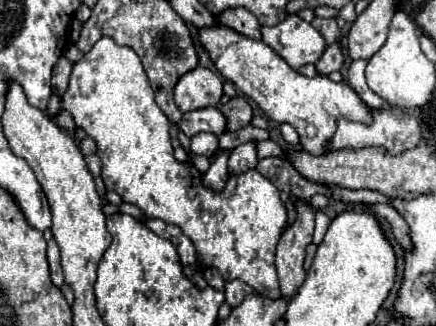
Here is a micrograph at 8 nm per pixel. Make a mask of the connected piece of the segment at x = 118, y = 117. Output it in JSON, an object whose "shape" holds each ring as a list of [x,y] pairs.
{"shape":[[[103,36],[77,64],[73,64],[71,82],[61,98],[61,108],[73,114],[75,126],[83,128],[87,136],[97,142],[97,156],[103,162],[101,178],[107,190],[115,190],[123,202],[131,202],[141,208],[147,218],[159,218],[167,224],[175,224],[193,242],[197,258],[205,268],[217,268],[225,282],[243,280],[255,292],[267,298],[281,298],[277,272],[275,272],[275,246],[285,232],[287,210],[281,204],[279,190],[257,170],[247,170],[237,176],[229,176],[221,192],[203,184],[203,174],[187,162],[179,162],[173,156],[169,126],[171,122],[155,104],[153,90],[139,56],[129,46],[119,46],[113,38]]]}

